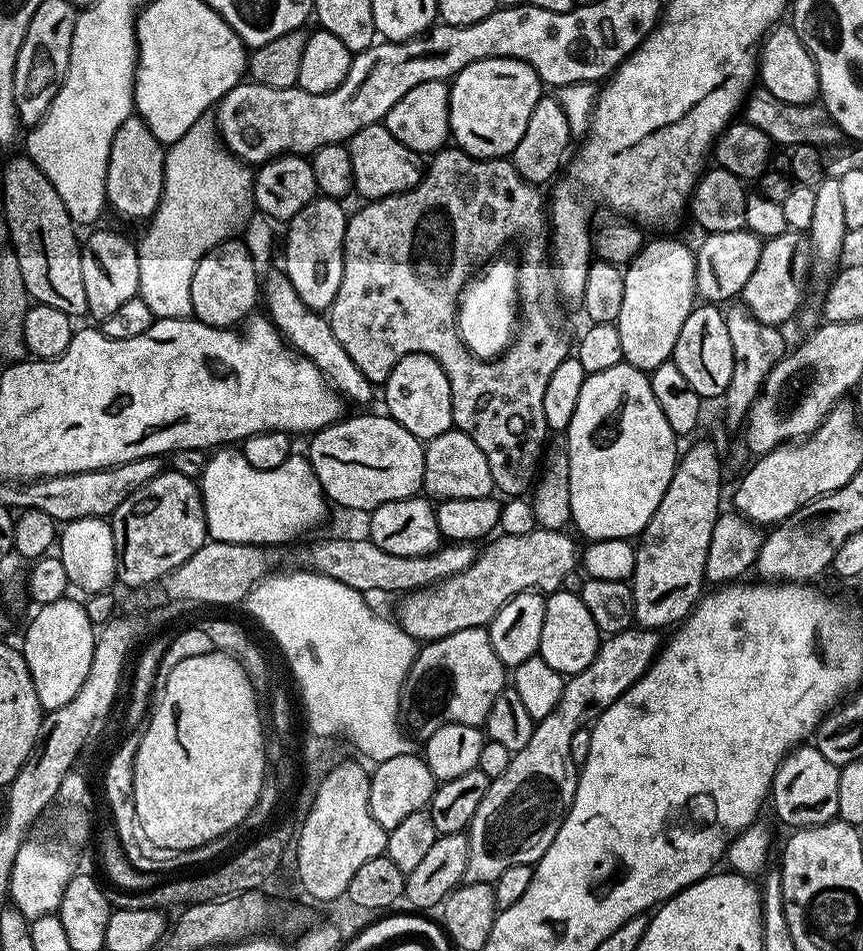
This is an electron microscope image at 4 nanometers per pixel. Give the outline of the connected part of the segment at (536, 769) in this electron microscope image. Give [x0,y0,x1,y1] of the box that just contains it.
[465,626,660,884]

